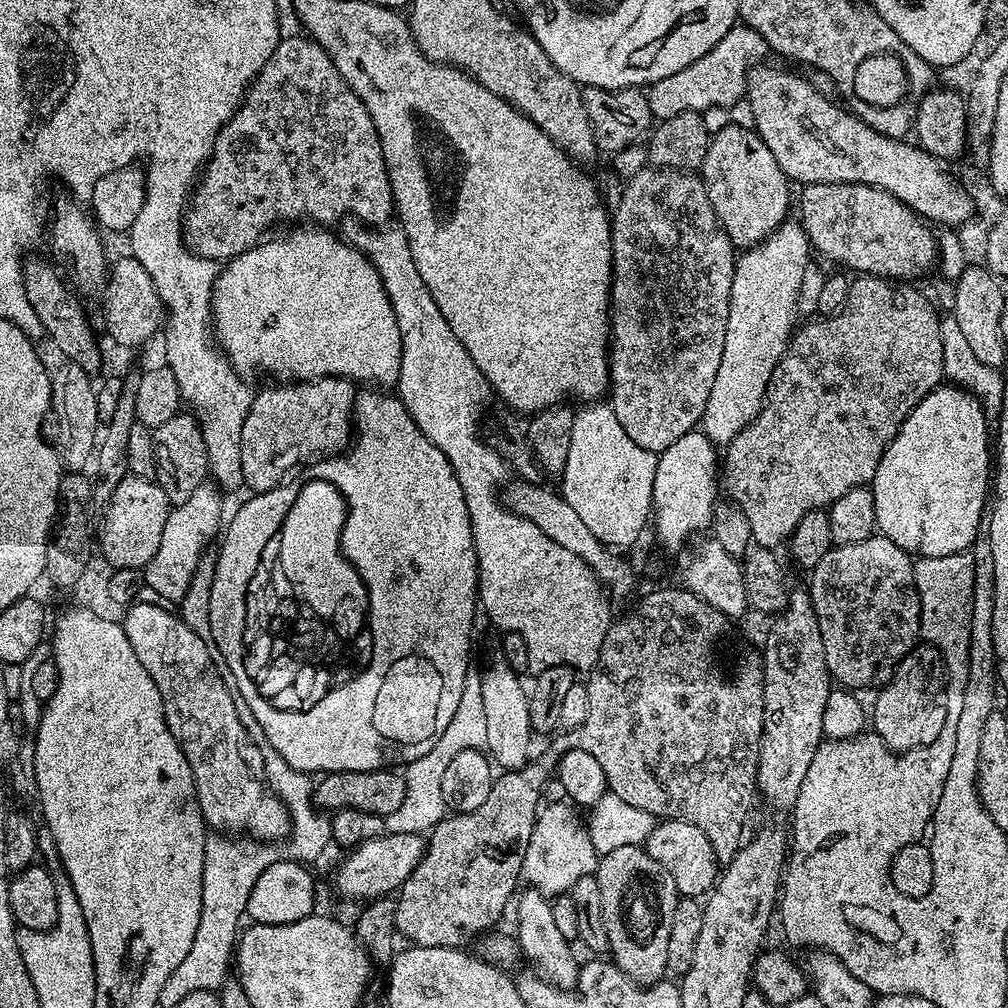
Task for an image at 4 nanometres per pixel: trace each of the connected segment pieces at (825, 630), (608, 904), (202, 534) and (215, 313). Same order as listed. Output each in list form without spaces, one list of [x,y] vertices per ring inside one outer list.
[[[873,534],[862,542],[854,542],[853,545],[842,545],[840,547],[831,547],[829,552],[823,554],[822,560],[818,562],[816,568],[811,569],[812,576],[812,612],[814,615],[814,623],[818,626],[818,630],[822,634],[822,646],[826,650],[826,666],[831,674],[833,681],[837,685],[843,686],[848,690],[860,690],[856,688],[872,688],[879,689],[881,686],[887,685],[892,679],[896,668],[902,661],[907,658],[908,653],[917,647],[918,641],[921,639],[919,634],[920,624],[920,596],[915,586],[915,570],[913,568],[913,557],[909,553],[904,552],[903,548],[895,545],[890,538],[881,534]]]
[[[637,844],[618,846],[609,854],[600,856],[594,875],[597,878],[602,901],[600,923],[612,954],[611,961],[623,970],[629,981],[632,979],[642,984],[641,987],[647,988],[661,981],[666,974],[664,972],[668,964],[670,938],[674,935],[671,926],[672,916],[678,907],[678,894],[672,876],[668,874],[664,865],[649,856],[645,847]]]
[[[205,482],[186,502],[171,509],[158,552],[146,567],[146,601],[152,606],[178,610],[193,595],[192,586],[203,567],[205,554],[210,550],[210,540],[215,541],[222,532],[219,494],[211,483]]]
[[[313,228],[314,230],[302,230],[300,232],[292,232],[289,234],[285,240],[268,240],[265,239],[263,242],[256,245],[255,248],[248,248],[242,254],[233,256],[219,269],[218,275],[216,277],[216,283],[212,286],[212,311],[210,313],[211,323],[214,325],[214,336],[220,339],[220,344],[224,349],[222,349],[223,355],[226,357],[227,363],[233,364],[236,370],[244,370],[240,368],[253,368],[256,372],[269,372],[270,375],[274,376],[277,381],[283,380],[283,378],[291,373],[293,375],[299,376],[311,376],[317,373],[324,372],[341,372],[345,373],[349,381],[356,382],[356,380],[377,380],[380,384],[392,384],[395,385],[400,378],[400,359],[402,358],[402,342],[400,341],[400,330],[398,328],[398,322],[395,318],[395,312],[391,306],[391,300],[388,297],[387,290],[384,289],[383,280],[380,277],[379,271],[372,263],[371,259],[363,251],[346,246],[338,237],[334,236],[330,230],[321,230],[318,228]]]

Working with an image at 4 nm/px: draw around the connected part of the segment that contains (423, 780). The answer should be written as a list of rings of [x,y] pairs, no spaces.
[[[456,718],[450,720],[438,742],[432,750],[421,758],[408,764],[404,770],[405,794],[401,805],[395,812],[396,828],[387,828],[387,833],[418,833],[431,831],[439,821],[445,818],[448,809],[442,797],[442,779],[449,763],[458,753],[468,748],[483,749],[485,743],[480,740],[480,718]]]

